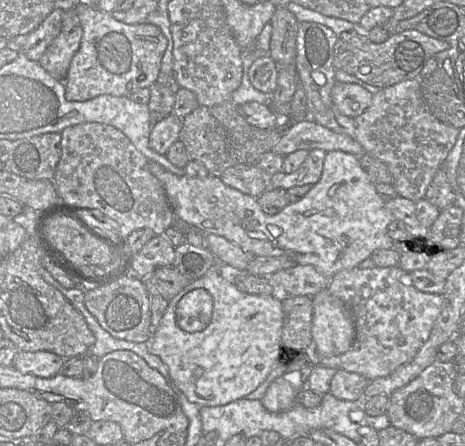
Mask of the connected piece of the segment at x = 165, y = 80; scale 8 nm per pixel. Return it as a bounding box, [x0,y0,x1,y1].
[148,72,180,127]

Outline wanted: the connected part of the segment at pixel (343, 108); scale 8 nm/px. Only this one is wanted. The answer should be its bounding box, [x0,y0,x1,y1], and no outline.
[331,82,373,117]

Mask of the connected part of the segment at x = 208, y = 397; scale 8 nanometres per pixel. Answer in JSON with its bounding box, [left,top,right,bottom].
[148,265,292,407]

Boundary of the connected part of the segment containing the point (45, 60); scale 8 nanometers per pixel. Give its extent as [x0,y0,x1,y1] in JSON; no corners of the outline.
[38,9,82,82]

